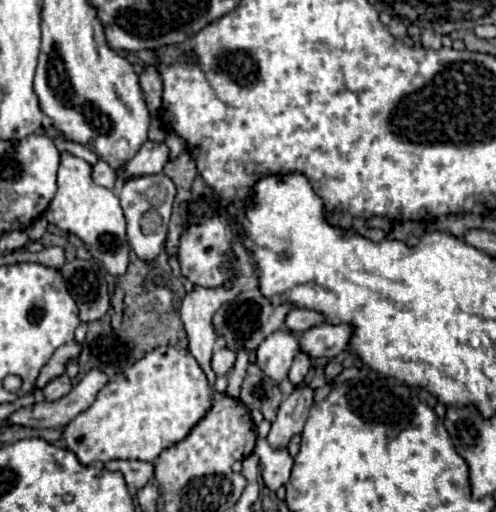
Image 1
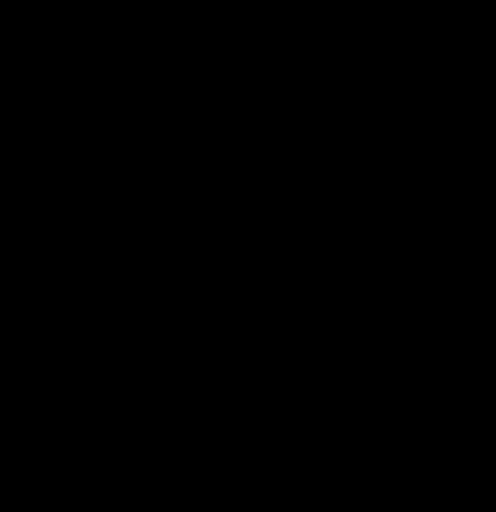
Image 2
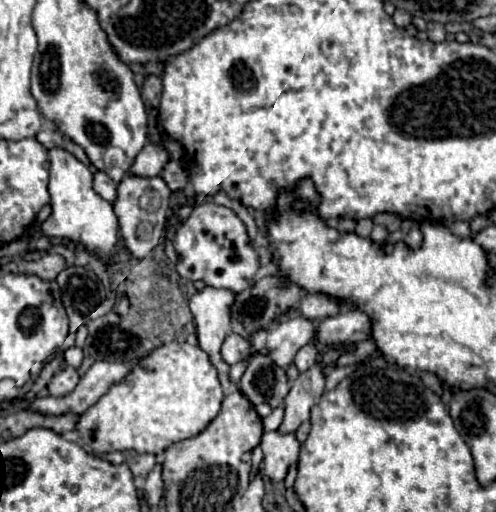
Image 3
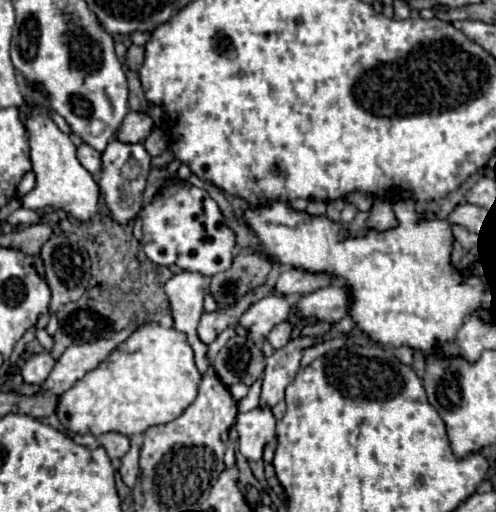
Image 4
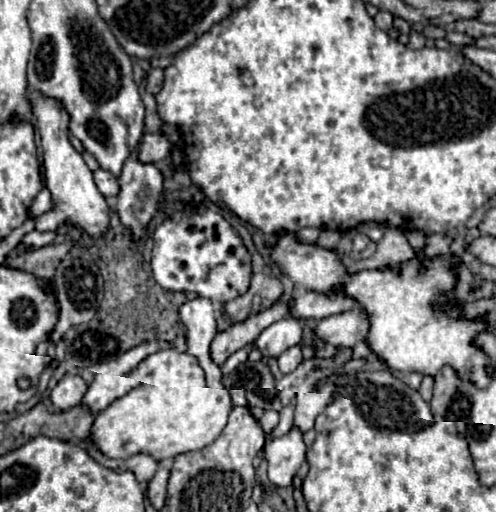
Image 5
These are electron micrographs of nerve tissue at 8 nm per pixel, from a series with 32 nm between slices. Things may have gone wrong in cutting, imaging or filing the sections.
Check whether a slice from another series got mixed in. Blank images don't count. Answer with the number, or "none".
none

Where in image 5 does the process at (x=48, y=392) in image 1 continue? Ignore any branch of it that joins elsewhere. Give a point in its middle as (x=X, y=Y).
(x=71, y=391)

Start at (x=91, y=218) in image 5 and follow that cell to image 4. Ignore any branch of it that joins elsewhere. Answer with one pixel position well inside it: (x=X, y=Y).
(x=62, y=182)

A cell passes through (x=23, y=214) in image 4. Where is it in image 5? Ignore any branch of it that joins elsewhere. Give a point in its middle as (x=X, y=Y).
(x=37, y=240)

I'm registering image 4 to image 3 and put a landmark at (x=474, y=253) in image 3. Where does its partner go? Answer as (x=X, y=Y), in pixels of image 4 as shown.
(x=445, y=229)

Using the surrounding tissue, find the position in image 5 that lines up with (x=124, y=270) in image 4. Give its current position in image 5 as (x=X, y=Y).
(x=135, y=293)

